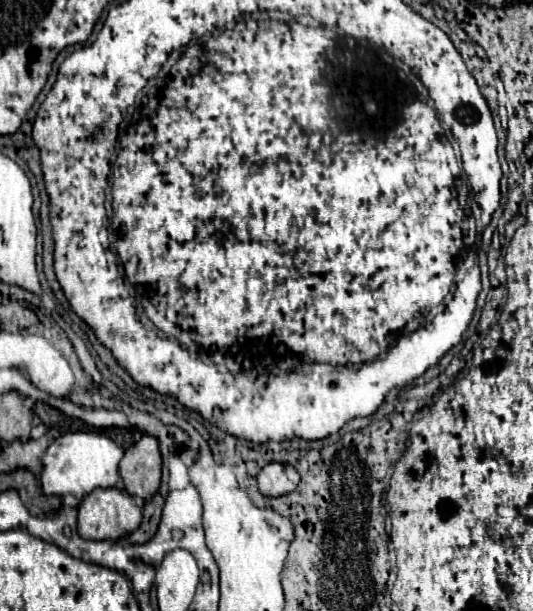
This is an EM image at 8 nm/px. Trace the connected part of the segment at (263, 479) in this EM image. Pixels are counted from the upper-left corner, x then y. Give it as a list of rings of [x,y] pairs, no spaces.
[[[270,462],[258,472],[258,488],[264,496],[280,496],[292,492],[300,482],[300,474],[294,466],[282,462]]]

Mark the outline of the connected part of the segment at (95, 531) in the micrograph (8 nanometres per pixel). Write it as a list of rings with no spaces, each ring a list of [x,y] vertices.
[[[96,488],[78,506],[78,534],[88,540],[120,540],[142,522],[142,506],[122,488]]]

